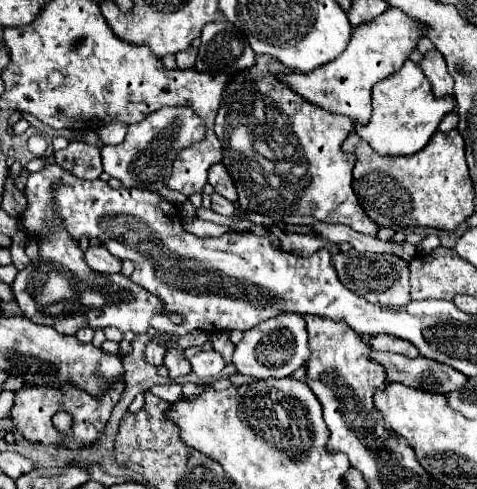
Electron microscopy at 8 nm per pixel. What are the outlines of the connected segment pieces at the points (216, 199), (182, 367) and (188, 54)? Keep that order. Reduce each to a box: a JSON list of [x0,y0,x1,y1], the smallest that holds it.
[[210,194,236,216],[164,348,192,380],[176,48,198,68]]

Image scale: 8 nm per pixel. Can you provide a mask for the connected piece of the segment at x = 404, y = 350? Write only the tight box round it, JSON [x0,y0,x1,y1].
[370,336,420,358]

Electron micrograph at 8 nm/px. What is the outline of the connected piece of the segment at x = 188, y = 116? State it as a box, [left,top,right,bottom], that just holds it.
[102,106,206,192]

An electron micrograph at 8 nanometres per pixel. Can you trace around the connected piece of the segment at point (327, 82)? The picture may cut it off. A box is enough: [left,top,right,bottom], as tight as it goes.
[282,8,426,124]

